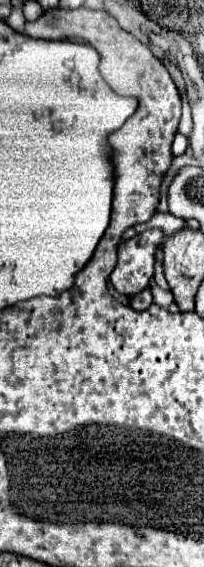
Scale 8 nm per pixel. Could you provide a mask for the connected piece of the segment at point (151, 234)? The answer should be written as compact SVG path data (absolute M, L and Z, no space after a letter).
M151 228L119 244L119 260L111 274L111 284L119 294L135 296L145 290L153 278L155 252L163 244L163 230Z

